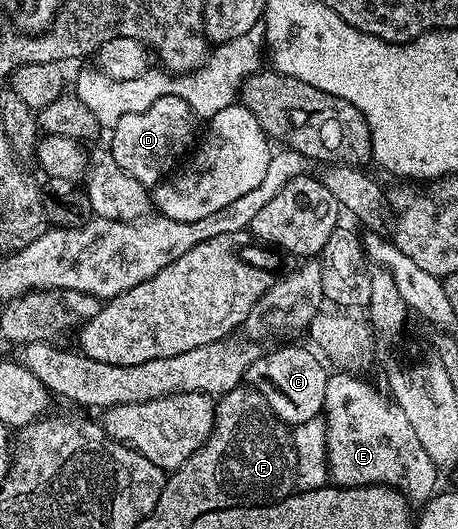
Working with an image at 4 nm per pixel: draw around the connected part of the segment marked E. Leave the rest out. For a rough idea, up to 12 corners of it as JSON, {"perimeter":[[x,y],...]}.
{"perimeter":[[327,376],[327,465],[337,487],[386,485],[412,504],[440,472],[398,405]]}

